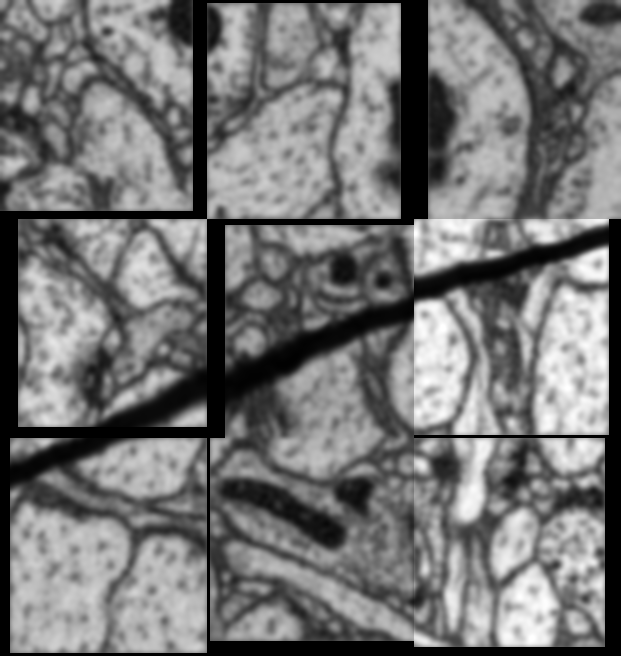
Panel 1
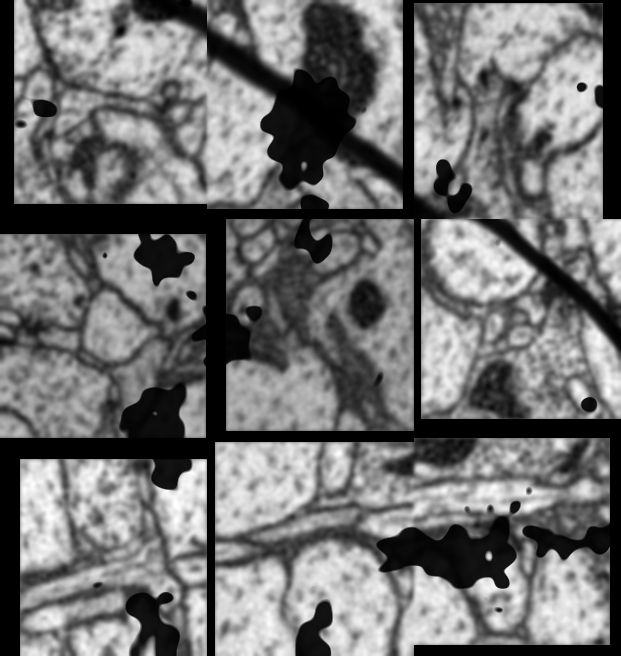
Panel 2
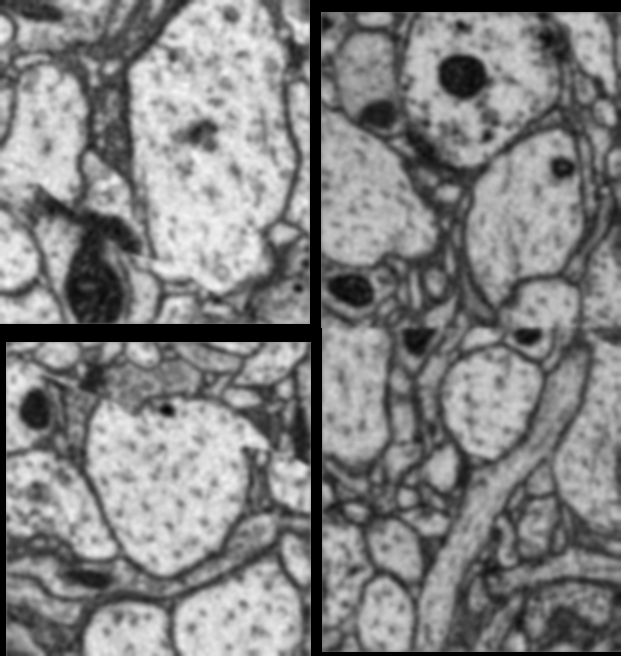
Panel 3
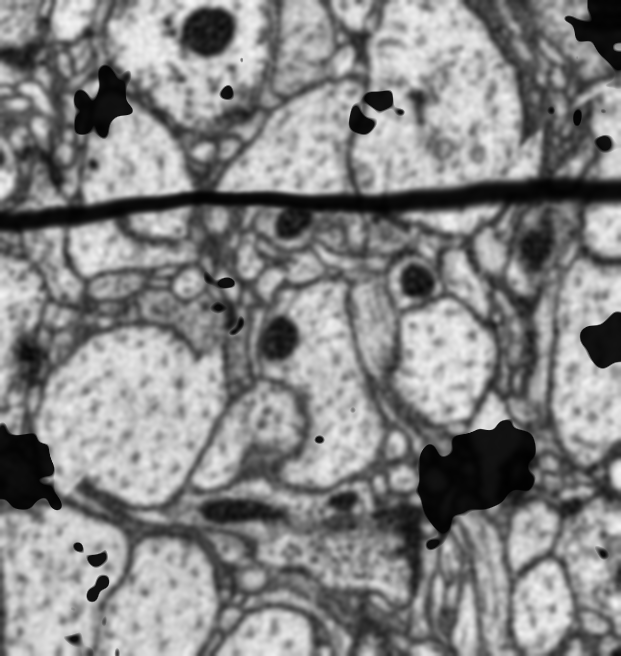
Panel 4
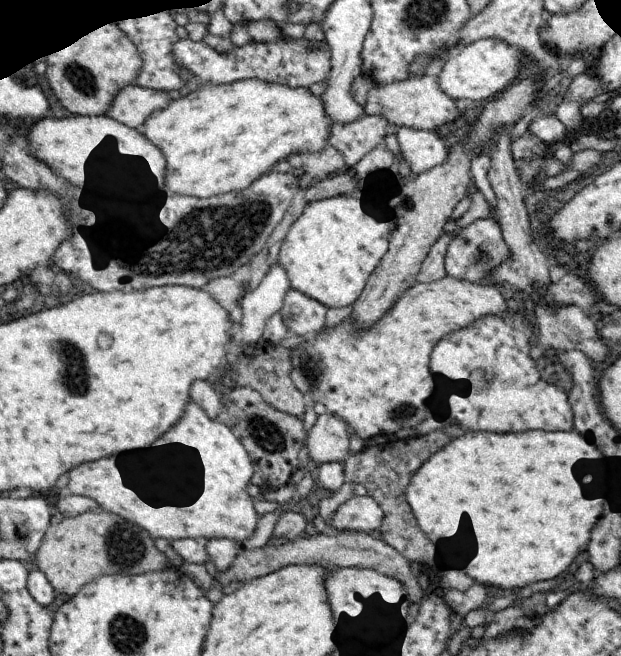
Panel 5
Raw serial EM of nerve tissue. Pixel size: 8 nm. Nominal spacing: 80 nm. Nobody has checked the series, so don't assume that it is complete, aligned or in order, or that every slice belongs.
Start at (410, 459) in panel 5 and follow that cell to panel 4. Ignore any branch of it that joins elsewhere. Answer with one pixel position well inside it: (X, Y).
(204, 322)

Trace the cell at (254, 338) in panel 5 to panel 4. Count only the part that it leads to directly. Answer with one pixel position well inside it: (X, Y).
(459, 276)

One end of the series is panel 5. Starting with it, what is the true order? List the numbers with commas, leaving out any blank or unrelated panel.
5, 3, 4, 1, 2

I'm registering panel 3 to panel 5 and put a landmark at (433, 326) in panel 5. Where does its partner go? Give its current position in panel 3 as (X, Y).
(595, 456)

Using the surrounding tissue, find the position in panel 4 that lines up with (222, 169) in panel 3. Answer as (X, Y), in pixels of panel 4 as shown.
(429, 174)

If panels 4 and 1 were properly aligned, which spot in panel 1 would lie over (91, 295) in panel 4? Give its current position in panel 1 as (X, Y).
(151, 321)

